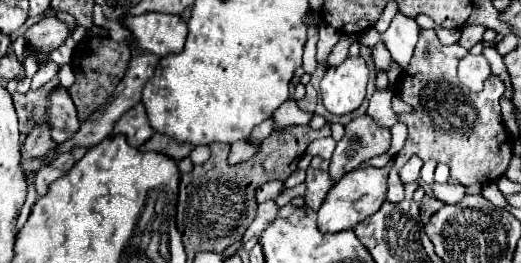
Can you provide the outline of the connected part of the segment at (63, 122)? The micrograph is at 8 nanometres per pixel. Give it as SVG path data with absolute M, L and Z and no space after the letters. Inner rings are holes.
M54 89L50 93L50 103L48 103L48 111L50 111L50 131L52 131L52 139L62 145L68 139L74 137L74 133L80 127L80 121L76 117L76 107L70 99L70 93L64 89Z

